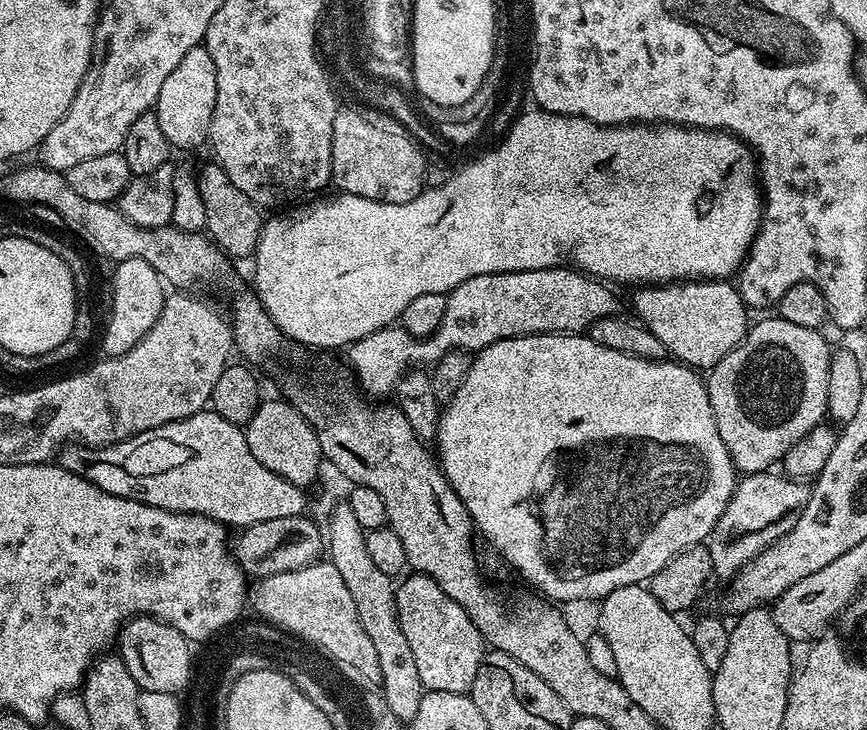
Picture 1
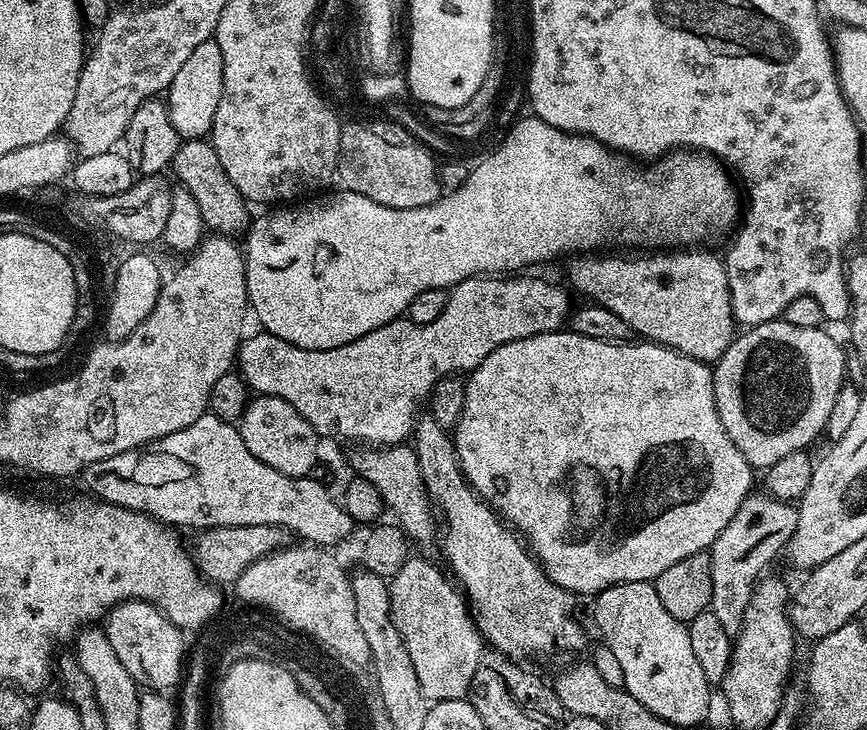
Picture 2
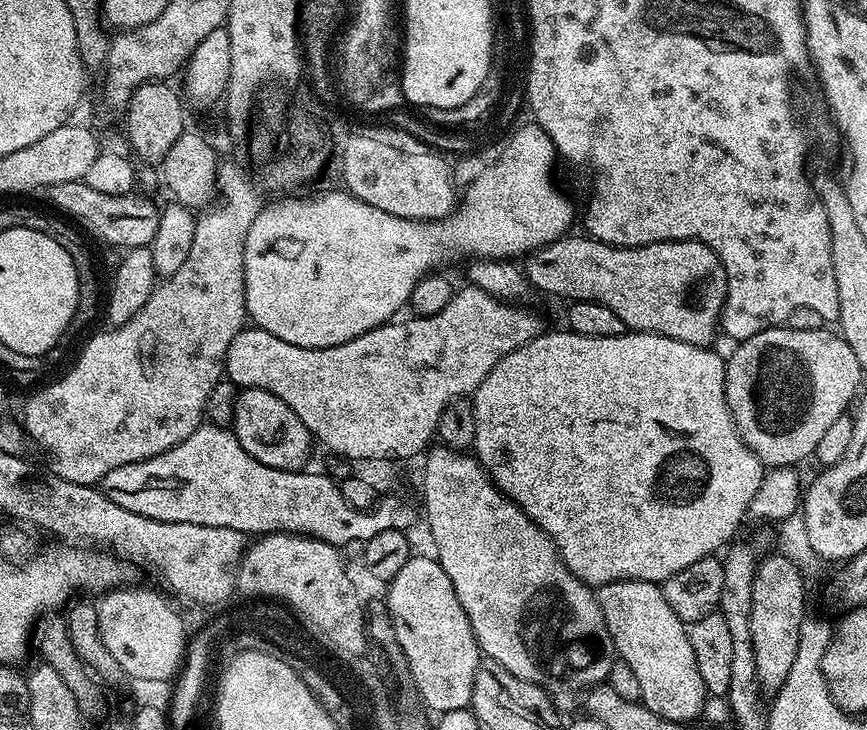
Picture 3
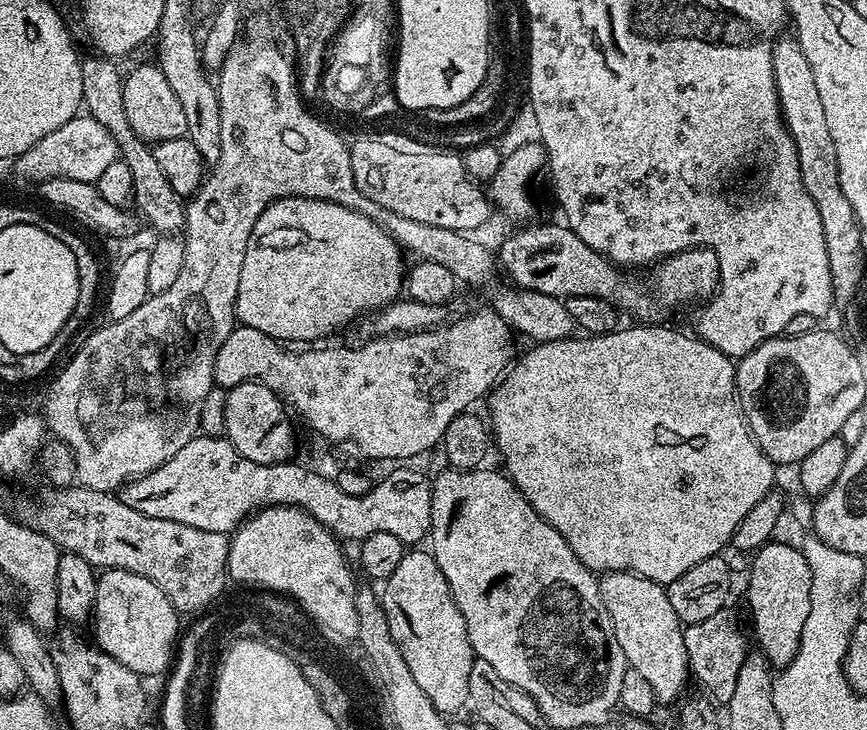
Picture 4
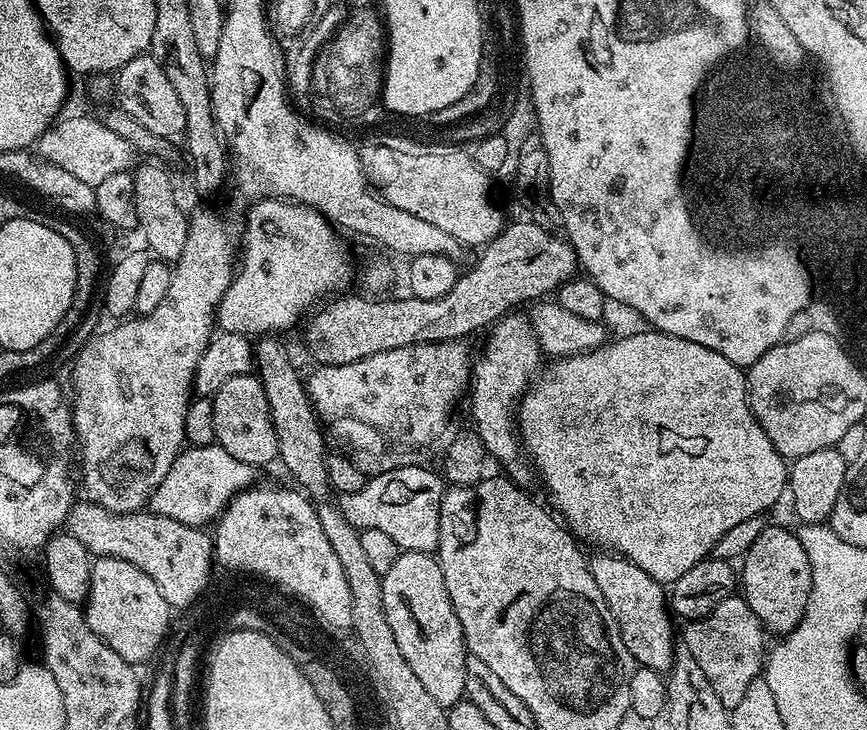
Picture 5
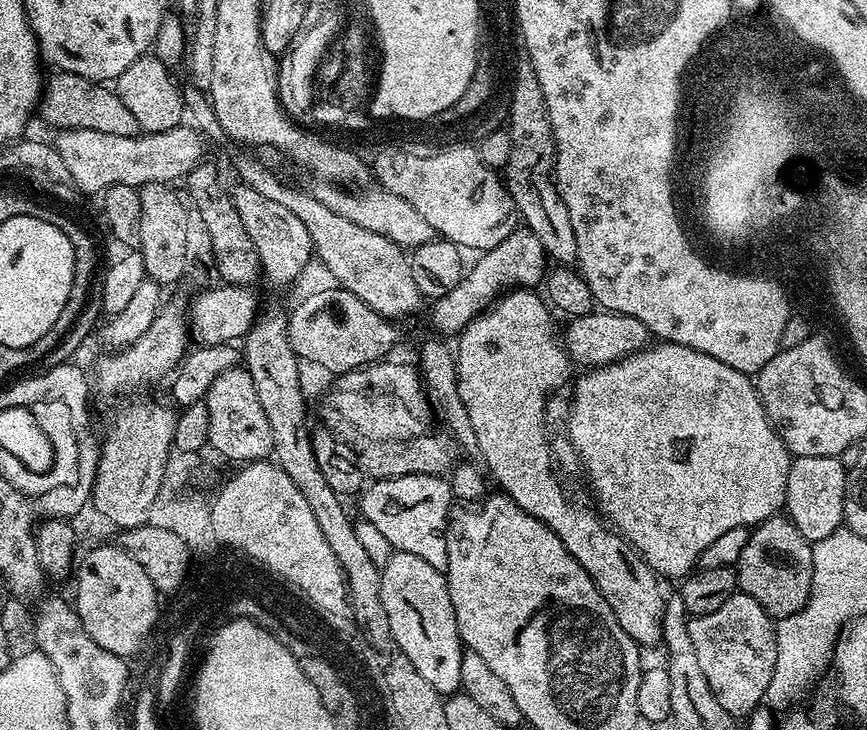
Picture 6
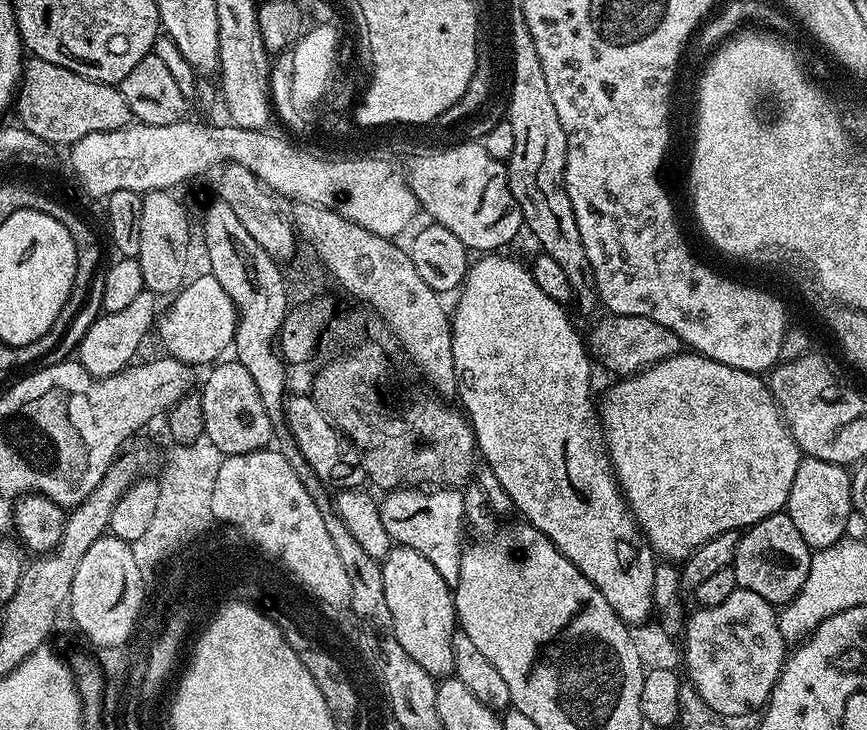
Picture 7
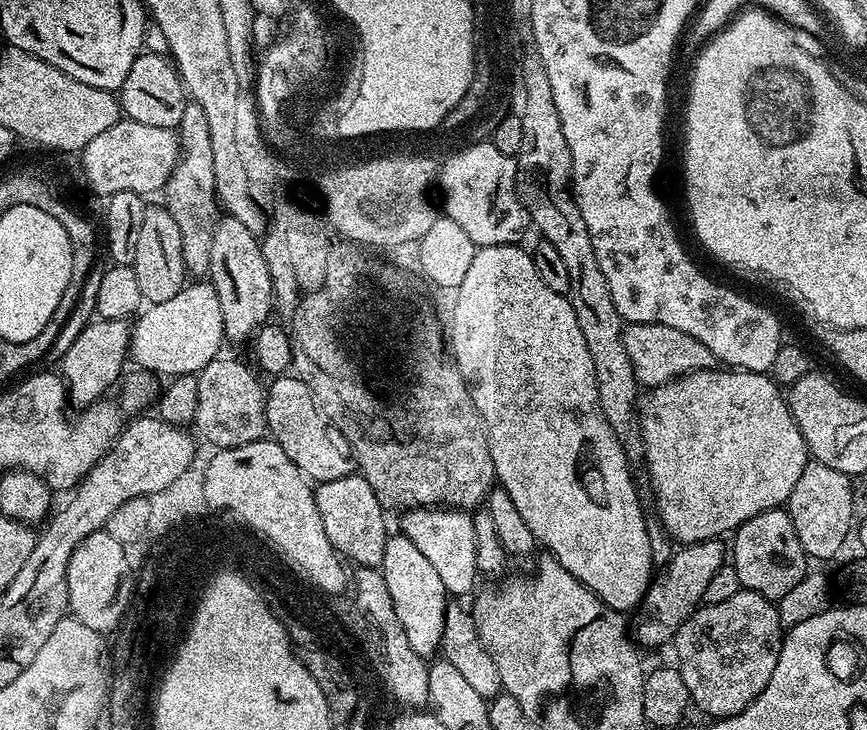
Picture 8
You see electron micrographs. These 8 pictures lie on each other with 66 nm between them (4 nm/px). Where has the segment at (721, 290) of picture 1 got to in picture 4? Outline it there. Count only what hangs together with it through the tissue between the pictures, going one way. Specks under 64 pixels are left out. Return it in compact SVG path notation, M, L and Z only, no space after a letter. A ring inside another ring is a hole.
M560 222L536 224L506 237L500 252L498 248L498 264L503 275L505 272L508 275L505 277L518 288L550 294L559 300L578 294L602 298L621 313L637 316L640 322L656 322L664 318L660 316L670 315L675 308L699 305L720 285L718 258L711 248L688 248L657 260L643 273L643 280L640 274L621 270L602 254L590 250L574 230Z

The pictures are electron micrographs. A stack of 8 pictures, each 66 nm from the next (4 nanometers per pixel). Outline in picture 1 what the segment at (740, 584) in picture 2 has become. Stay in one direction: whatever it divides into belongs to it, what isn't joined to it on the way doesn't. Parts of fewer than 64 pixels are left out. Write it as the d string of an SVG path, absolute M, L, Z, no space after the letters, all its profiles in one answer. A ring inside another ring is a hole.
M749 472L737 479L734 494L706 541L716 576L727 577L739 572L745 562L760 553L770 542L769 537L752 536L755 532L764 532L771 524L782 523L787 516L795 517L806 506L809 485L777 472Z

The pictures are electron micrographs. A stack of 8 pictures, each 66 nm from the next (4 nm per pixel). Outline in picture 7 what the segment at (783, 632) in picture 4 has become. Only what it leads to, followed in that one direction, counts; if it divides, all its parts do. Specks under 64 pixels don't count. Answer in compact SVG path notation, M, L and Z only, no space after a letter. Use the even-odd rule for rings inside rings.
M787 511L775 512L751 528L743 529L730 567L739 587L760 594L773 606L783 606L802 590L802 582L806 582L806 574L810 574L812 554L813 549L808 547L802 534L798 534L798 526L794 526Z

